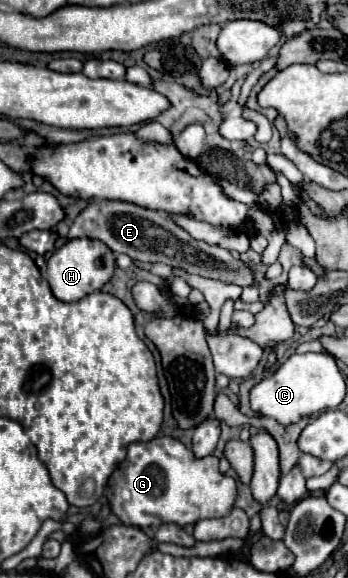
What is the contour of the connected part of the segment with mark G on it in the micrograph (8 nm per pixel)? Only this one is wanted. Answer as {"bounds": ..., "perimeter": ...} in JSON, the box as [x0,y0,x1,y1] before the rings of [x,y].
{"bounds":[105,437,235,527],"perimeter":[[[155,437],[151,441],[133,443],[127,447],[127,455],[129,457],[125,457],[125,461],[119,463],[105,487],[105,497],[109,499],[113,513],[119,517],[123,525],[159,527],[161,523],[173,523],[185,527],[207,517],[225,517],[235,505],[235,479],[219,471],[219,459],[215,455],[197,459],[193,457],[191,449],[187,449],[179,439],[173,437]]]}

